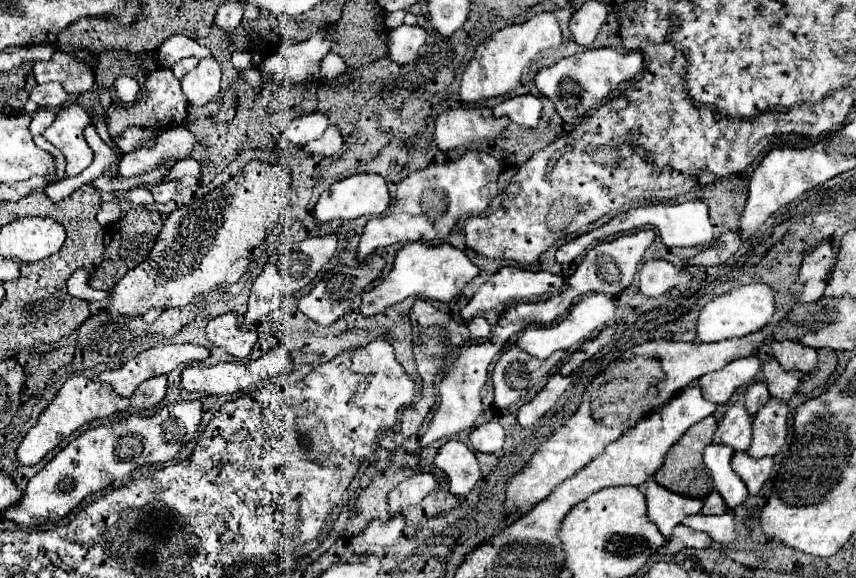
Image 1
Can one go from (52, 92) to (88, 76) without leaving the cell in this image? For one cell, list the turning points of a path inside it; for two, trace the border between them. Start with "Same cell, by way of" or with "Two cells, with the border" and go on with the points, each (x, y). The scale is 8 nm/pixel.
Two cells, with the border (38, 84), (46, 84), (47, 82), (58, 82), (59, 84), (63, 85), (63, 88), (65, 88), (65, 90), (70, 95)

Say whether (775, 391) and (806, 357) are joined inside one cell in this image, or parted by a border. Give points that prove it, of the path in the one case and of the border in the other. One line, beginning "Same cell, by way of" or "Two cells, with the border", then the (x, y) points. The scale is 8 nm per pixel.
Two cells, with the border (773, 358), (777, 360), (777, 362), (779, 362), (779, 364), (783, 367), (783, 370), (786, 370), (790, 373), (803, 373), (805, 376)

